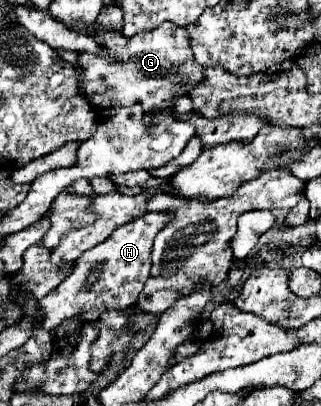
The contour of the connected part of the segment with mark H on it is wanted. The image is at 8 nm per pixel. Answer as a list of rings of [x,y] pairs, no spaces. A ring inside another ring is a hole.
[[[146,212],[144,216],[138,216],[136,220],[116,228],[116,232],[112,232],[112,236],[96,248],[84,252],[84,256],[78,258],[72,274],[40,300],[40,308],[44,308],[44,328],[52,330],[64,318],[76,316],[76,312],[84,312],[84,318],[92,322],[104,310],[124,310],[128,308],[128,304],[134,304],[144,288],[144,282],[150,278],[152,242],[172,218],[172,212]],[[96,264],[102,264],[100,280],[90,290],[86,290],[84,280]]]

